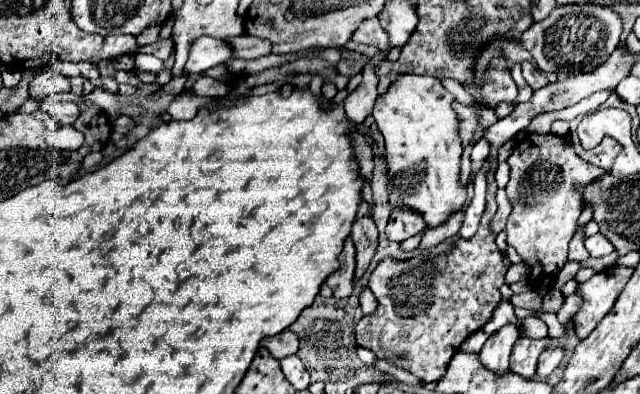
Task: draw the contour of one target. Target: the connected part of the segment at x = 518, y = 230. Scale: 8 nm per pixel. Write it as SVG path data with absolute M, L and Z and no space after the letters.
M528 134L514 146L506 164L510 166L506 194L514 206L504 228L508 236L506 242L508 246L514 246L530 266L530 278L534 278L538 286L548 286L566 262L568 242L572 240L576 220L582 214L582 194L576 188L590 184L606 170L578 158L572 144L566 146L562 138L554 134Z

